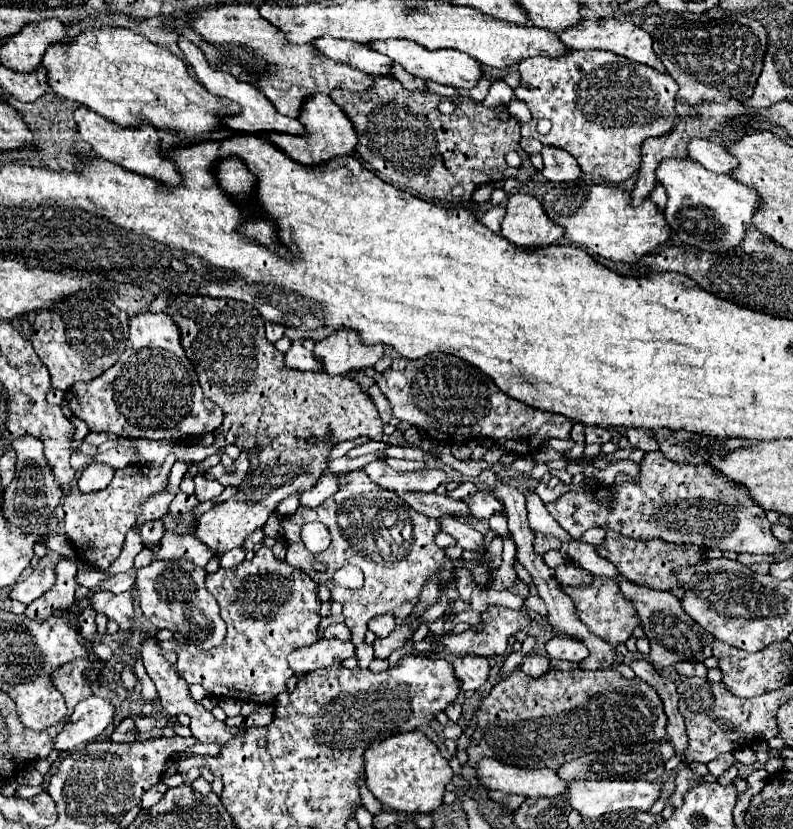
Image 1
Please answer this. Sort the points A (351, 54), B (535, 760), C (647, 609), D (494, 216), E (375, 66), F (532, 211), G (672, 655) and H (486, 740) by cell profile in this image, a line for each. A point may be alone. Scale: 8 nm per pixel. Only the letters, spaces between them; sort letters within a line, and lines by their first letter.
A E
B H
C G
D
F

